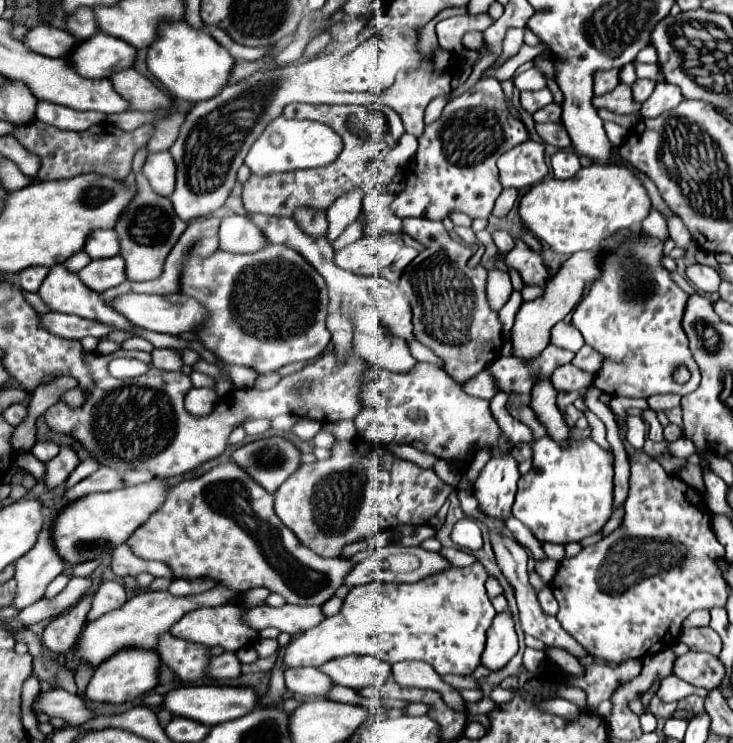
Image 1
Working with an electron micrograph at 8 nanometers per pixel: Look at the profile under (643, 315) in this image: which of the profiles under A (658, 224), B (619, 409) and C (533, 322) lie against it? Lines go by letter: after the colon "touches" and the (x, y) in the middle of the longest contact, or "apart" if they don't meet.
A: touches (651, 235)
B: touches (628, 397)
C: touches (598, 265)

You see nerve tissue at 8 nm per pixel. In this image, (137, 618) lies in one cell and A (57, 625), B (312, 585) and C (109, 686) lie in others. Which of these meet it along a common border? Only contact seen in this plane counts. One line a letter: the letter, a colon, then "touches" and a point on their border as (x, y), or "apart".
A: touches (78, 637)
B: touches (228, 588)
C: touches (125, 649)

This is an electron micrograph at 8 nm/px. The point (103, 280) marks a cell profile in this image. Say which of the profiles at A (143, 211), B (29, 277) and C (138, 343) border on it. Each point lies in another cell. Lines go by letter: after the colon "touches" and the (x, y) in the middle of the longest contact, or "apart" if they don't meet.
A: touches (125, 265)
B: apart
C: apart

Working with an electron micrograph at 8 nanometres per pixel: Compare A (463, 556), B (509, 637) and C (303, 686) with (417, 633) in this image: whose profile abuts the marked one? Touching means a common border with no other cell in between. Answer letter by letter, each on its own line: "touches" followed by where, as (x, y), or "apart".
A: touches (462, 566)
B: touches (485, 639)
C: touches (301, 666)

